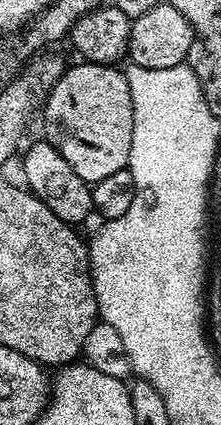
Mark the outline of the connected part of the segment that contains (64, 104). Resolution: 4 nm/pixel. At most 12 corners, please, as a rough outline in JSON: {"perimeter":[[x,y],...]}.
{"perimeter":[[68,66],[43,131],[94,185],[124,170],[133,97],[118,66]]}

